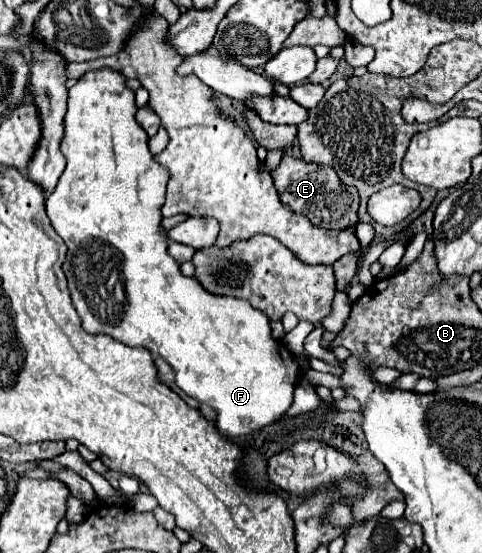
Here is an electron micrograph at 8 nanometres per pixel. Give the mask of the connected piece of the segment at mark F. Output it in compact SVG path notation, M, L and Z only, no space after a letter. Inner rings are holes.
M101 67L101 69L95 69L95 71L87 71L87 73L85 73L85 75L81 75L81 77L79 77L79 81L77 81L77 83L75 83L75 85L73 85L73 87L71 87L71 89L69 89L69 105L67 105L67 113L65 113L65 137L63 137L63 141L61 141L61 151L63 151L63 155L65 155L65 159L67 159L67 167L65 167L65 171L63 171L63 175L61 175L61 179L59 179L59 183L57 183L57 189L55 189L55 191L53 191L53 195L51 195L51 197L49 197L49 199L47 199L47 217L49 217L49 219L51 219L51 225L53 225L53 227L55 227L55 231L57 231L57 233L59 233L59 237L61 237L61 239L63 239L63 241L65 241L65 243L67 243L67 247L69 247L69 249L71 249L71 253L75 253L75 255L73 255L73 259L71 259L71 257L67 257L67 261L65 261L65 263L63 263L63 271L65 271L65 275L67 275L67 281L69 281L69 291L71 291L71 299L73 299L73 305L75 305L75 309L77 309L77 313L79 313L79 317L81 317L81 325L83 325L83 329L85 329L85 331L87 331L87 333L105 333L105 335L109 335L109 337L113 337L113 339L115 339L115 341L119 341L119 343L125 343L125 345L129 345L129 347L143 347L143 349L147 349L147 351L151 351L151 353L153 353L153 355L157 355L157 357L161 357L161 359L165 359L165 361L167 361L167 363L169 363L169 365L171 365L171 367L173 367L173 371L175 371L175 373L177 373L177 375L175 375L175 385L177 385L177 387L179 387L179 389L181 389L181 391L183 391L183 393L187 393L187 395L189 395L189 397L193 397L193 399L195 399L195 401L199 401L199 403L205 403L205 405L209 405L209 407L211 407L211 409L215 409L215 413L217 413L217 419L215 419L215 429L217 429L217 431L219 431L219 433L221 433L221 435L229 435L229 437L243 437L243 435L249 435L249 433L253 433L253 431L259 431L259 429L263 429L263 427L267 427L267 425L271 425L271 423L275 423L275 421L279 421L279 419L281 419L281 417L283 417L283 415L285 415L285 413L287 413L287 411L289 411L289 407L291 407L291 403L293 403L293 389L295 389L295 383L297 383L297 379L299 379L299 363L297 363L297 357L295 357L295 355L293 355L293 353L289 353L289 349L287 349L287 355L281 355L281 343L279 343L279 341L277 341L277 339L275 339L275 337L273 337L273 333L271 333L271 325L269 325L269 319L267 319L267 315L263 315L263 313L261 313L261 311L259 311L259 309L253 309L253 307L251 307L251 303L249 303L249 301L245 301L245 299L237 299L237 297L219 297L219 295L211 295L211 293L207 293L207 291L205 291L205 289L203 289L203 287L201 287L201 285L199 285L199 281L195 281L195 279L193 279L193 277L185 277L185 275L181 275L181 271L179 271L179 263L177 263L177 261L175 261L175 259L173 259L173 257L171 257L171 255L169 255L169 253L167 253L167 235L165 235L165 233L163 233L163 231L161 231L161 227L159 227L159 223L161 223L161 213L159 213L159 209L161 209L161 205L163 205L163 201L165 201L165 185L167 185L167 169L163 169L163 167L161 167L161 165L159 165L159 163L155 163L155 161L153 161L153 155L151 155L151 151L149 151L149 147L147 147L147 133L145 133L145 131L143 131L143 127L141 127L141 125L139 125L139 123L137 123L137 121L135 121L135 113L137 113L137 105L135 105L135 93L133 93L133 89L131 89L131 87L127 87L127 77L125 77L125 75L123 75L123 73L119 73L119 71L115 71L115 69L107 69L107 67ZM79 245L83 245L83 247L81 247L81 249L119 249L119 253L121 253L121 257L123 257L123 285L127 285L127 303L125 303L125 305L119 305L119 307L101 307L101 305L89 305L89 303L87 303L87 309L85 309L85 301L83 301L83 295L81 295L81 293L79 293L79 291L81 291L81 289L77 289L77 285L75 285L75 283L77 283L77 275L73 275L73 273L75 273L75 267L77 267L77 265L79 265L79 263L81 263L81 261L83 261L83 255L81 255L81 253L79 253L79 251L75 251L75 249L79 249Z

